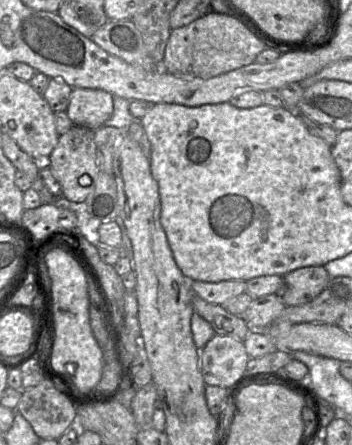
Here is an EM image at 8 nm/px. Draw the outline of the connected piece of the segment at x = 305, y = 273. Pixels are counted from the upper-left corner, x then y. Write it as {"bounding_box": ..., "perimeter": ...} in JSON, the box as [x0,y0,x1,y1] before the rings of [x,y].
{"bounding_box":[276,266,330,306],"perimeter":[[[307,266],[283,276],[283,284],[276,293],[286,306],[298,306],[315,299],[330,281],[324,266]]]}

